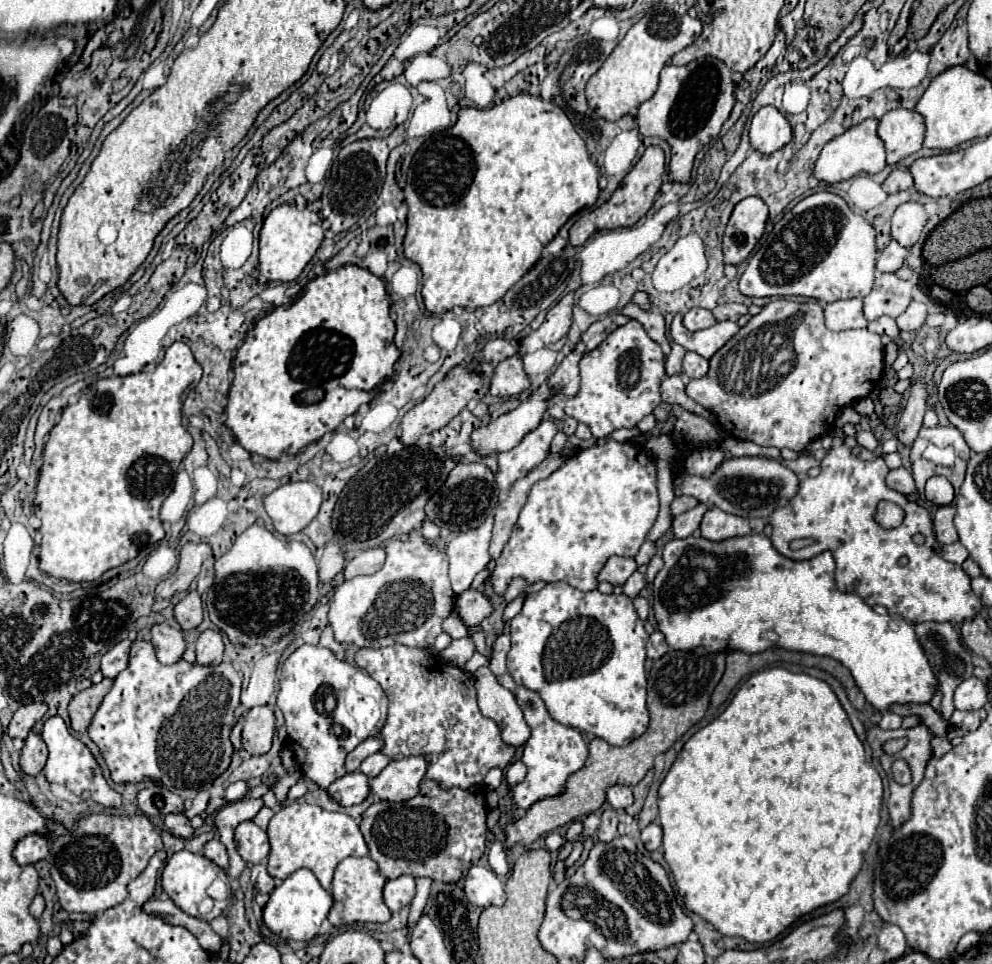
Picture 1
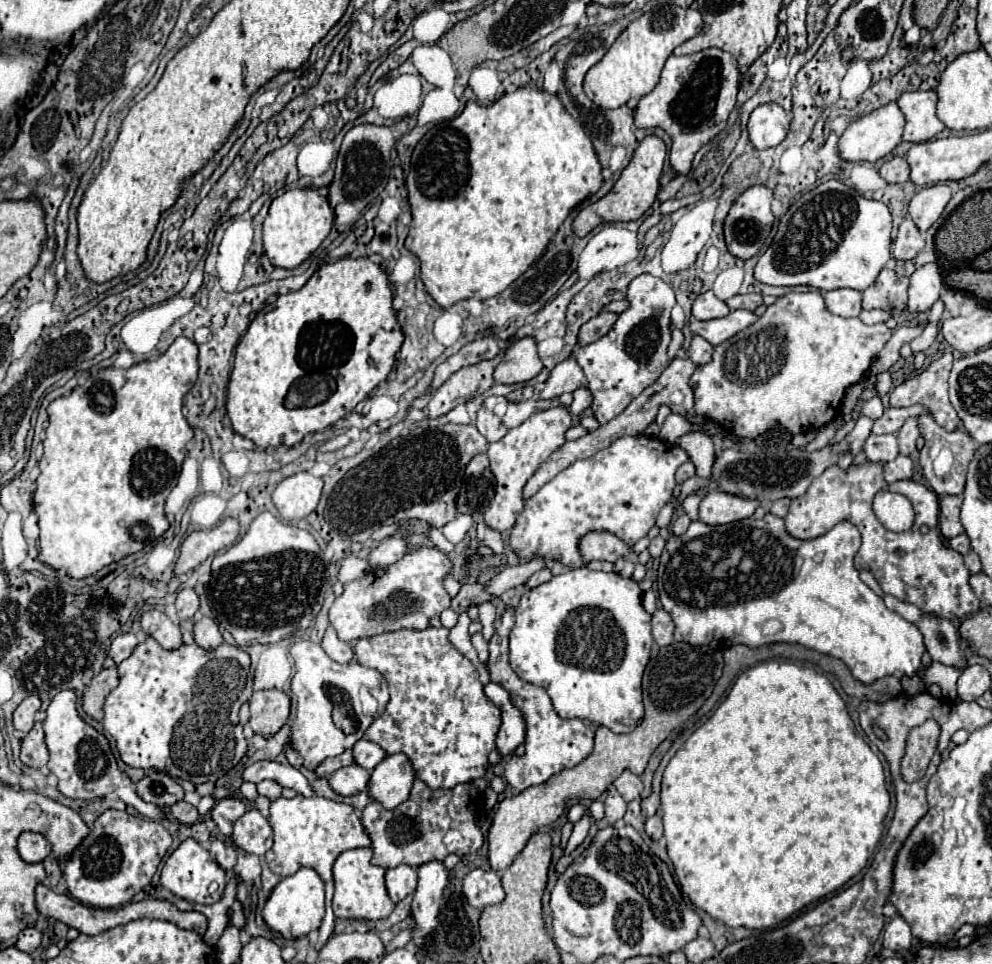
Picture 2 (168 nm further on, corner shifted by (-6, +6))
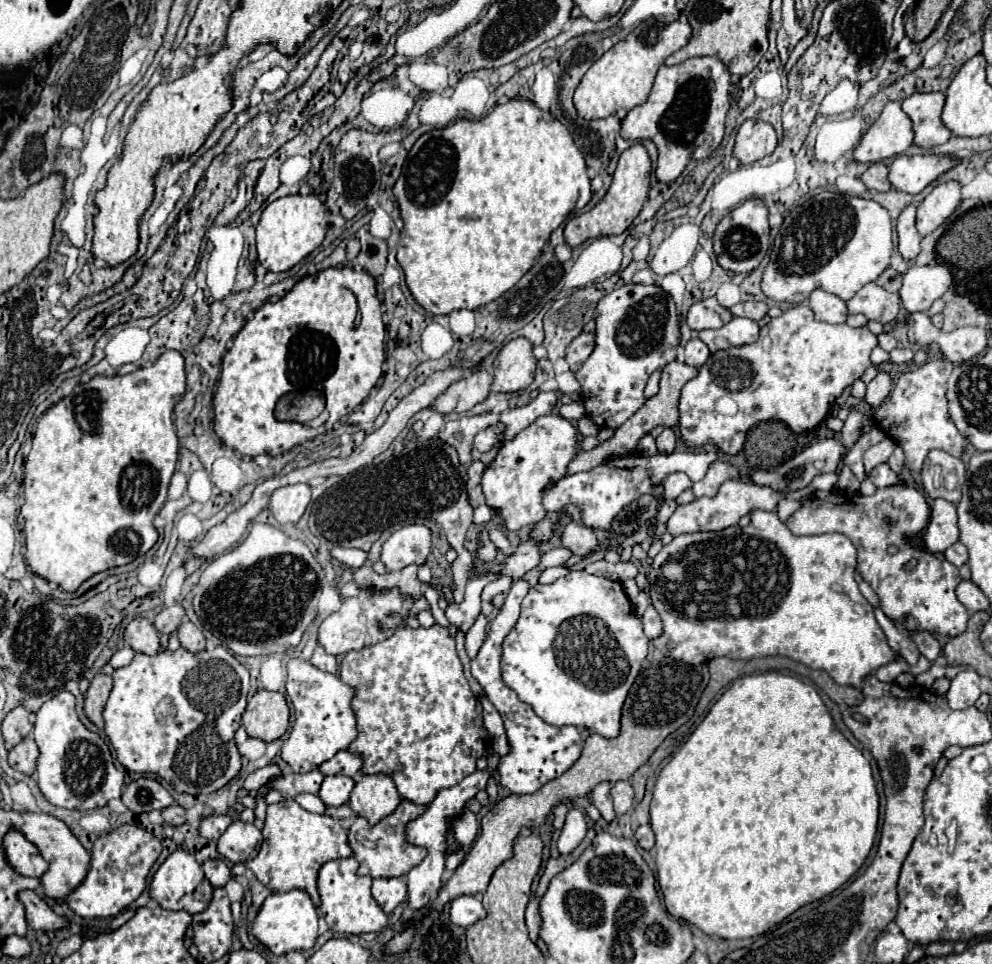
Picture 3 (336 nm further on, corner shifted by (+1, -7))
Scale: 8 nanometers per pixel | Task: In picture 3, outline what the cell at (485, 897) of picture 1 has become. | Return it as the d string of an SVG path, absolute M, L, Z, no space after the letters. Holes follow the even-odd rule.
M460 895L450 903L450 919L460 927L470 927L472 923L484 919L486 909L476 895Z

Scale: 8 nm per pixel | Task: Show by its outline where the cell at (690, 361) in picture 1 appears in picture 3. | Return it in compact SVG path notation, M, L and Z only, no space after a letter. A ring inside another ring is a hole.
M698 337L690 339L690 341L686 343L684 351L686 351L686 363L688 363L690 367L696 367L696 369L702 367L702 365L708 361L708 357L710 357L708 347L706 347Z

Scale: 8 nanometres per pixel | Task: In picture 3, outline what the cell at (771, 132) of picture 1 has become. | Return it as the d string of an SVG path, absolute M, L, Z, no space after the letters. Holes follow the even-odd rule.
M748 119L740 125L734 145L734 157L742 163L754 163L760 161L766 155L772 155L776 149L776 131L770 123Z

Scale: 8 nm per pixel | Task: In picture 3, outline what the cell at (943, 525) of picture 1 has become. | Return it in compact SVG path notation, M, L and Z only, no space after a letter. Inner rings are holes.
M936 499L932 503L930 523L922 535L924 547L930 553L942 553L950 545L958 541L958 527L956 527L956 507L944 499Z

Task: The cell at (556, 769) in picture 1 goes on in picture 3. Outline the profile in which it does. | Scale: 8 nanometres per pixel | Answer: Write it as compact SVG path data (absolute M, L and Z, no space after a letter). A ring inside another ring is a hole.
M516 581L512 585L512 589L508 591L506 603L500 609L500 613L494 617L494 621L490 623L490 631L488 637L484 641L484 645L480 647L478 655L472 659L472 675L474 679L482 685L486 697L490 699L490 703L496 707L496 711L502 715L504 719L504 727L506 727L506 735L508 735L508 743L510 743L510 755L500 757L500 765L498 765L498 775L500 775L500 785L510 789L510 793L514 795L526 795L526 793L536 793L544 783L560 777L562 773L566 773L576 759L582 753L584 741L578 733L576 727L554 727L548 725L546 721L542 721L532 707L528 707L528 703L520 701L518 695L502 681L502 671L500 671L500 653L502 653L502 641L508 635L508 631L514 627L518 615L520 615L520 603L524 599L524 595L528 593L528 583Z

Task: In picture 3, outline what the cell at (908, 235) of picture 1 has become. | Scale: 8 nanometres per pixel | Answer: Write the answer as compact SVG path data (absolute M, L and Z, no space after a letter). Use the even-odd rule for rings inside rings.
M950 181L932 189L932 193L918 205L916 229L922 237L940 227L960 203L960 185Z

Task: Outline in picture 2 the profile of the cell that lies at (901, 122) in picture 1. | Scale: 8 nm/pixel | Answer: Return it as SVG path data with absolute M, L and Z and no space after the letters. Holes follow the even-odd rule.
M917 90L917 92L905 92L899 100L897 100L899 108L905 114L905 132L903 132L903 140L907 142L927 142L931 138L935 138L939 132L945 130L945 124L937 118L937 94L935 90Z

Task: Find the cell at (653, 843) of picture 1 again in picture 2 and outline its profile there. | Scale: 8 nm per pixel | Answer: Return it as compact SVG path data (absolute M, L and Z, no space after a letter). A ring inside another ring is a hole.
M657 812L655 816L647 818L645 822L645 832L651 840L659 840L663 836L663 820L661 820L661 812Z

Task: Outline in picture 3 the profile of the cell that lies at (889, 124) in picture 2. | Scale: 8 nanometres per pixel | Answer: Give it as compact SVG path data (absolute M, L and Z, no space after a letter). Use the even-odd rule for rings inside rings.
M888 103L856 145L854 161L878 163L902 155L912 145L912 137L912 121L900 109L900 103Z

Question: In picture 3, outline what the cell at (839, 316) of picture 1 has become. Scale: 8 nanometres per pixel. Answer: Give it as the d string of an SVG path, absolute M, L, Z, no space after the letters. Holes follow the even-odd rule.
M816 289L810 295L808 305L812 307L816 319L824 321L824 323L844 323L848 317L846 303L840 297L830 295L826 291L820 291L820 289Z

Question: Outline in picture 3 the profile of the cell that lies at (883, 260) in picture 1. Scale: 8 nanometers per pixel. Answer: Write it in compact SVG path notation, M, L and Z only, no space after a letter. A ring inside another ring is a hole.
M916 205L906 207L896 223L896 233L898 233L898 251L902 255L904 261L912 261L918 257L920 253L920 233L916 231L914 225L914 217L916 217Z

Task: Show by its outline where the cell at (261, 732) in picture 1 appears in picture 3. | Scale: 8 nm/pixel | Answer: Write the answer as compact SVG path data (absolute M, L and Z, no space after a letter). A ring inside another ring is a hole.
M258 691L248 701L248 707L242 715L242 725L250 737L270 743L286 733L288 717L290 711L282 693Z

